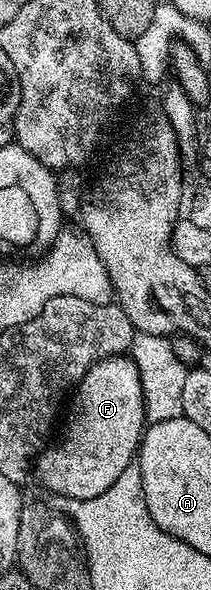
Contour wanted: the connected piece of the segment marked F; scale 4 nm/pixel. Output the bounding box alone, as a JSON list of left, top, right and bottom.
[34,354,146,499]

